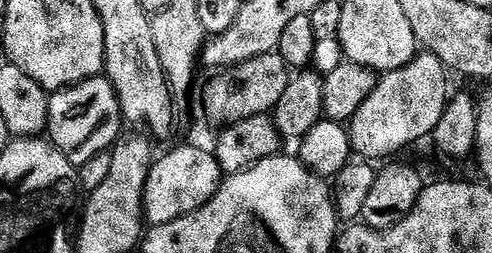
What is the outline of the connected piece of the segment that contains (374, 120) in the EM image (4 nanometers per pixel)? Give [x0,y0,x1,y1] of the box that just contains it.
[347,54,450,156]

